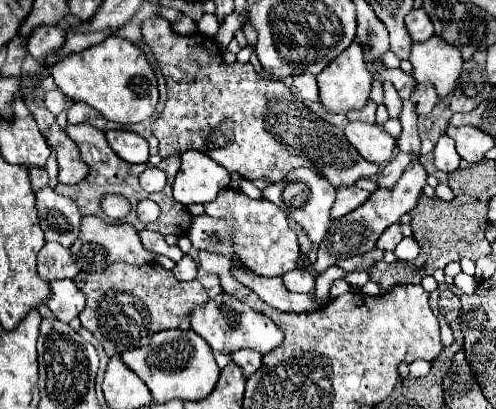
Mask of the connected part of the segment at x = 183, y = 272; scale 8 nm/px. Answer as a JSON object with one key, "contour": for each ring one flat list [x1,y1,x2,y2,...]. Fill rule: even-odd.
{"contour":[[185,254,185,256,175,264,173,274,175,274,177,280,183,280,183,282,195,280,195,276,197,276,197,264,195,264,195,260,193,260,189,254]]}

